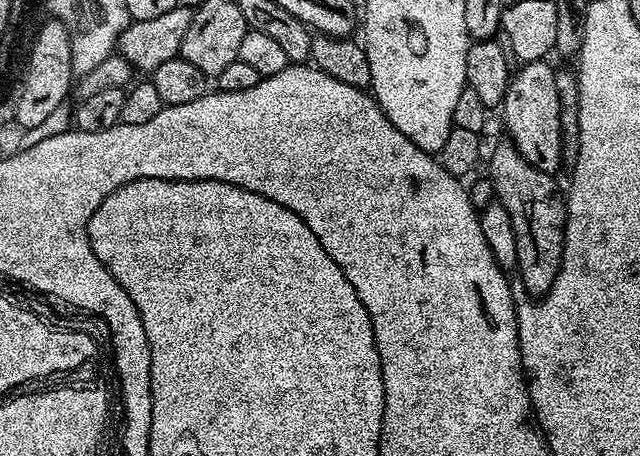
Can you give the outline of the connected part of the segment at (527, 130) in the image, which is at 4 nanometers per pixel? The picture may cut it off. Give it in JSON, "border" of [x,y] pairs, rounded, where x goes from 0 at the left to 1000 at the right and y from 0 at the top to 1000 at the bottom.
{"border":[[[830,132],[813,143],[814,151],[800,160],[795,193],[789,200],[789,224],[781,230],[780,246],[789,252],[789,281],[795,287],[794,305],[808,325],[809,338],[830,364],[859,382],[869,379],[869,368],[878,366],[877,285],[873,197],[867,197],[870,158],[852,132]]]}

